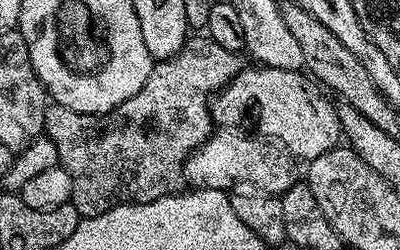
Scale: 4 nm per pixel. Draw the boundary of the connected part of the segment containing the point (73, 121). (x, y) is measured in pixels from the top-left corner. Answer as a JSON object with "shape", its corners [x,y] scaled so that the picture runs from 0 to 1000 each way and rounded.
{"shape":[[[478,140],[470,144],[468,168],[460,172],[443,220],[380,256],[373,316],[363,316],[363,348],[353,348],[353,364],[343,364],[343,380],[333,380],[333,396],[313,396],[313,412],[283,428],[268,452],[195,452],[180,436],[165,436],[160,420],[120,416],[108,512],[115,548],[140,580],[143,620],[148,624],[145,656],[155,660],[163,684],[173,684],[173,716],[183,716],[183,780],[178,784],[175,816],[193,828],[200,872],[240,868],[295,820],[323,820],[350,804],[390,804],[405,788],[423,788],[430,772],[450,768],[463,740],[463,664],[478,600],[495,596],[500,580],[510,580],[533,528],[533,496],[528,500],[530,440],[523,432],[523,392],[565,356],[570,332],[613,272],[608,236],[613,236],[608,212],[563,204],[563,188],[550,188],[545,172],[533,172],[533,156],[523,144]]]}

